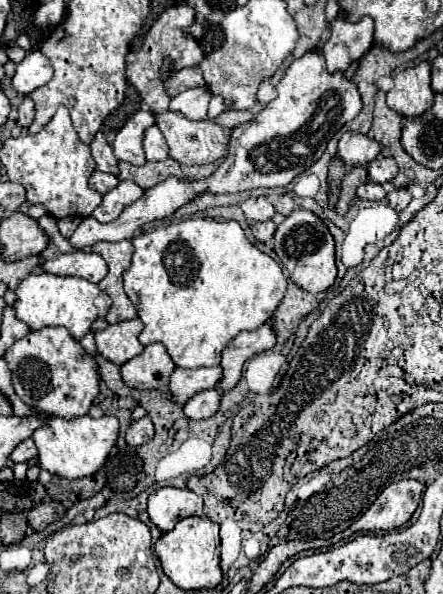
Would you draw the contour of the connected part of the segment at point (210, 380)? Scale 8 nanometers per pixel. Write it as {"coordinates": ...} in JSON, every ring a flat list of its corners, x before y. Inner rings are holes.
{"coordinates":[[220,366,216,368,196,368,196,370,184,370,184,368,176,368,166,384,166,392,172,396,174,402,178,404,186,404,188,398,192,398,194,394,214,388,220,380]]}

